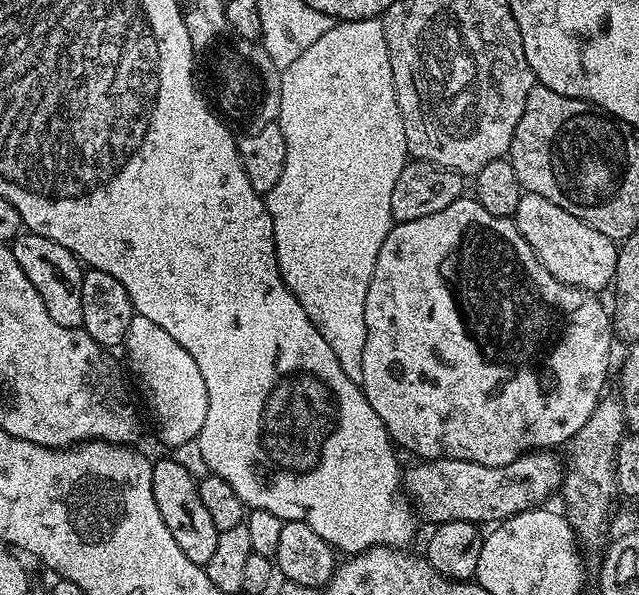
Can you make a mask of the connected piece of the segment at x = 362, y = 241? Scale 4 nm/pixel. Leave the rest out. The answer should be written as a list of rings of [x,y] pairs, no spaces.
[[[370,18],[367,20],[343,20],[334,23],[331,30],[327,30],[327,34],[323,34],[323,38],[319,38],[319,42],[315,42],[312,46],[307,46],[307,50],[303,50],[303,54],[299,54],[299,58],[295,58],[295,62],[291,62],[291,66],[287,66],[281,74],[281,97],[279,98],[279,114],[277,115],[276,123],[280,124],[283,130],[283,138],[287,142],[287,166],[283,166],[283,178],[279,178],[279,182],[275,182],[275,190],[264,193],[263,199],[265,208],[269,212],[269,217],[273,223],[273,241],[275,242],[275,250],[277,251],[277,265],[281,271],[281,277],[285,280],[285,285],[289,287],[295,294],[295,298],[299,302],[299,306],[303,306],[303,310],[307,314],[307,318],[311,318],[311,322],[319,330],[319,334],[323,334],[323,338],[327,342],[327,346],[331,346],[331,350],[335,354],[335,358],[339,358],[339,366],[343,366],[343,374],[347,374],[347,378],[355,381],[361,381],[363,378],[363,346],[367,342],[367,322],[365,321],[365,303],[367,302],[367,286],[371,282],[371,274],[375,270],[375,258],[379,258],[379,246],[383,246],[383,242],[387,238],[390,228],[393,227],[395,221],[391,214],[391,190],[395,190],[395,182],[399,178],[399,174],[404,170],[407,157],[409,156],[409,147],[407,146],[407,138],[403,130],[403,118],[401,111],[397,105],[397,95],[395,94],[395,82],[391,74],[391,58],[387,50],[387,42],[385,41],[385,25],[380,19]]]

